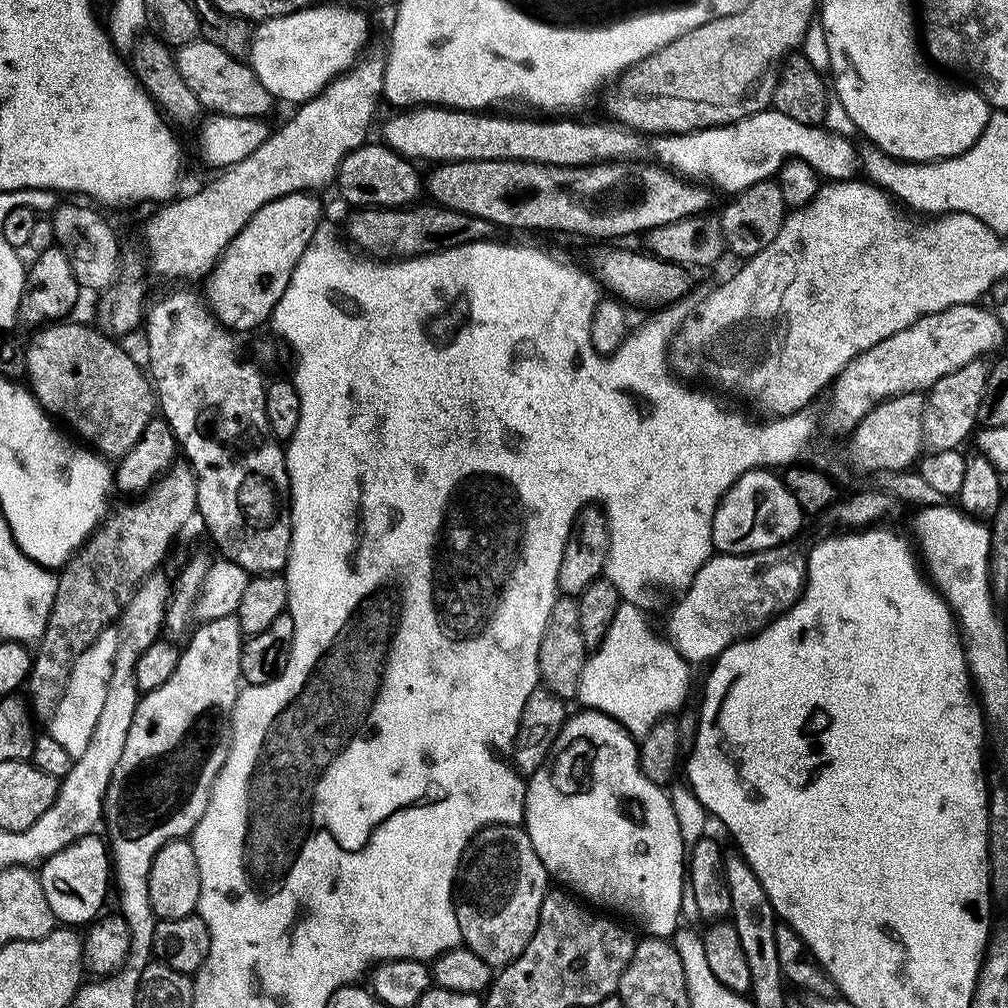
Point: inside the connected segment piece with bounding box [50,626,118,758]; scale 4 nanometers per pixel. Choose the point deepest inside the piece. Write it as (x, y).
(73, 720)

